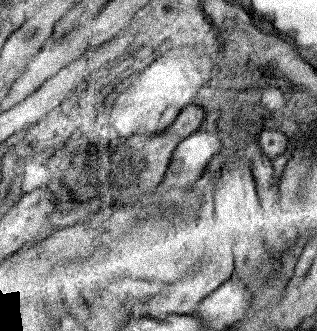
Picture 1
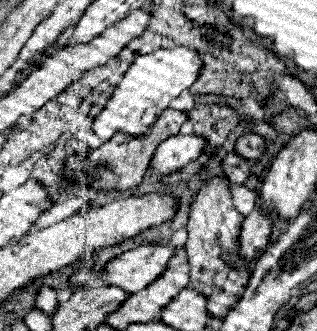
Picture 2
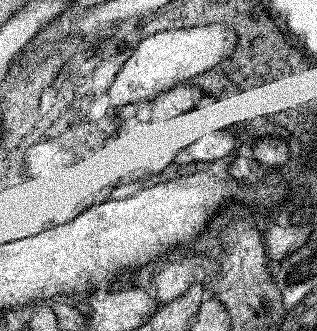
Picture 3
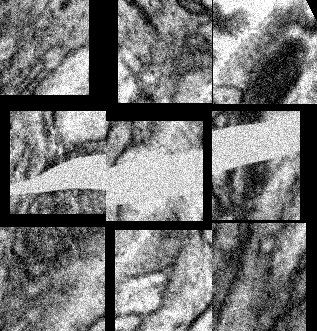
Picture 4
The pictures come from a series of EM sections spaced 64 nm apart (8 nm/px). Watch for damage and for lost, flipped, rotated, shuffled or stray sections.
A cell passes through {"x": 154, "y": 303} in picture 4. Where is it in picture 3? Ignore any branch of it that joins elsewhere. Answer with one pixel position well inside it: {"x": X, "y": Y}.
{"x": 172, "y": 283}

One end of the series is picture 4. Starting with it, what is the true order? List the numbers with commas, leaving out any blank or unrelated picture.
4, 1, 2, 3

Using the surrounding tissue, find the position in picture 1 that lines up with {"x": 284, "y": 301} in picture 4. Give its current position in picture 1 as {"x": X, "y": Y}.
{"x": 314, "y": 304}

